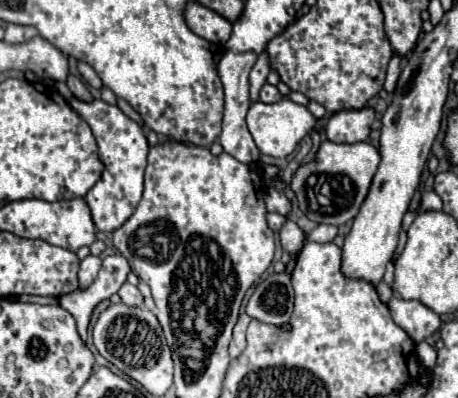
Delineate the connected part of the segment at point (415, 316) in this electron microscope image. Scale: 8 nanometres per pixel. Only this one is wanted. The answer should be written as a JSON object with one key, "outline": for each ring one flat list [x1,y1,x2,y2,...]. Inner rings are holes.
{"outline":[[392,297,388,301,388,309,394,323,400,325,416,343,430,337,442,325,440,317,420,301,406,301,402,297]]}

